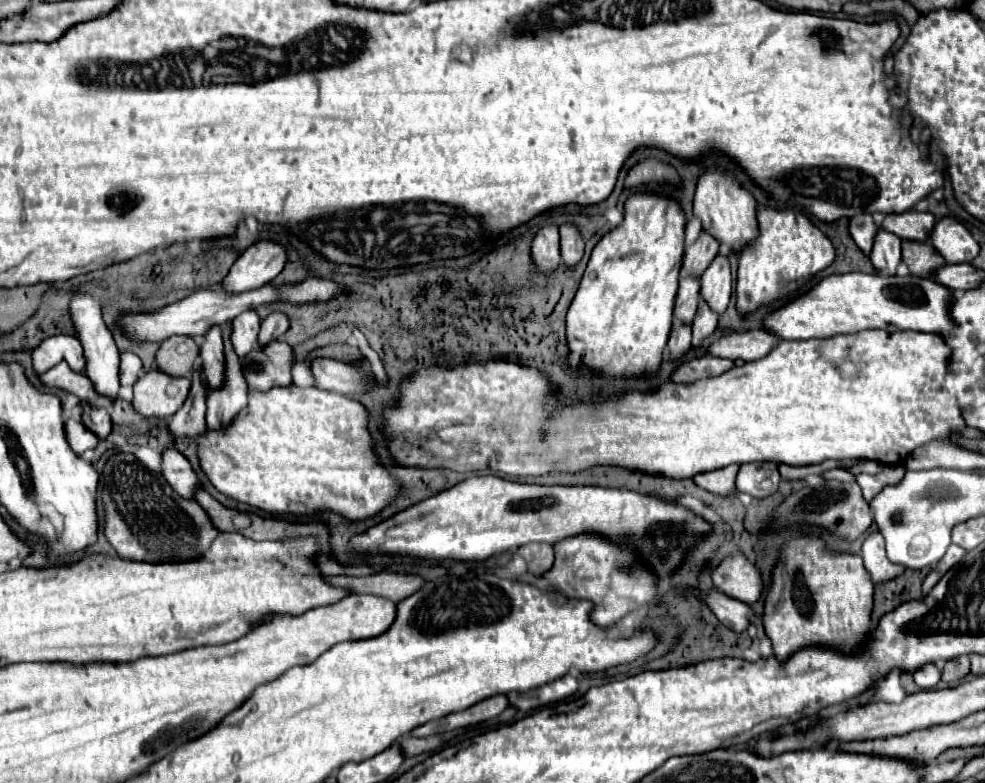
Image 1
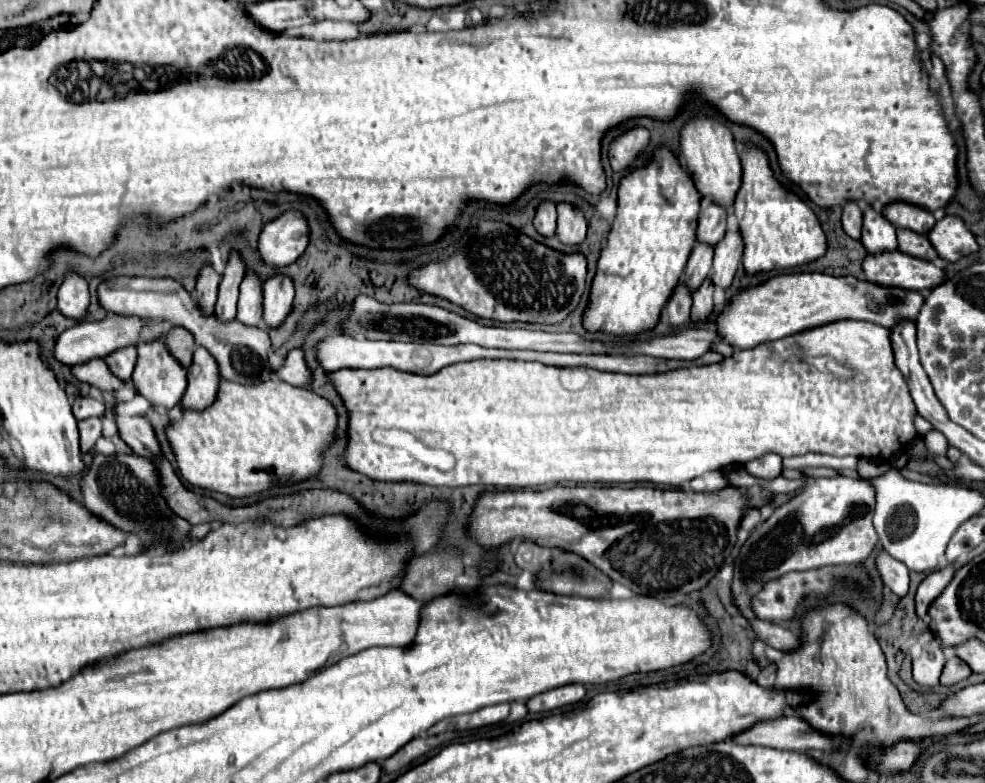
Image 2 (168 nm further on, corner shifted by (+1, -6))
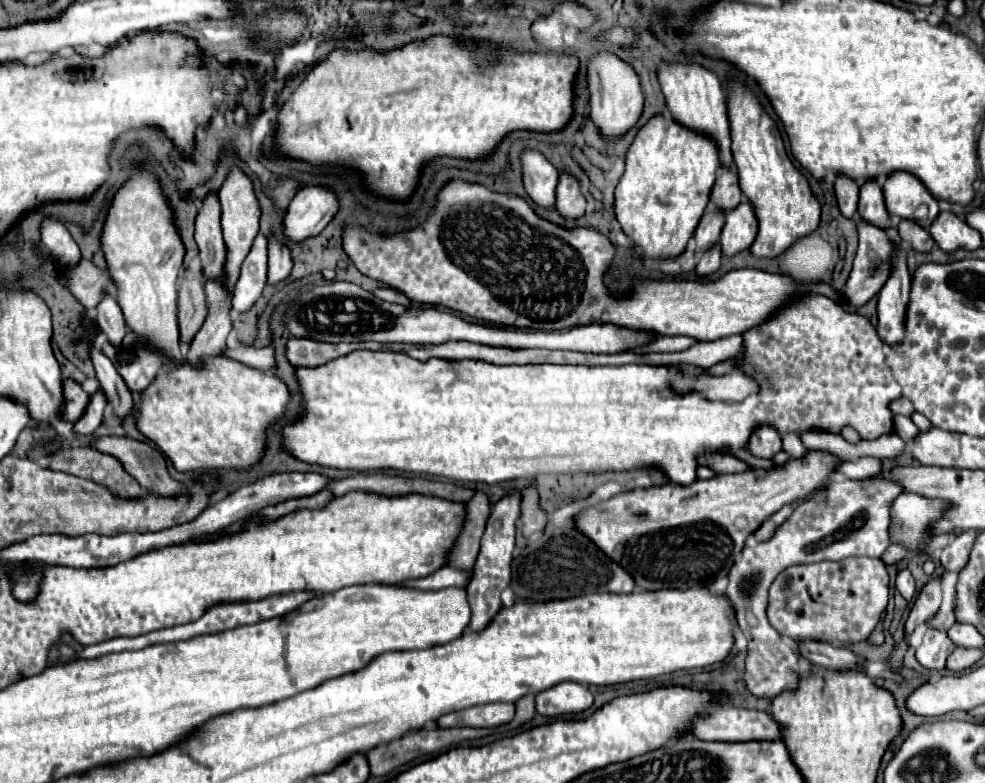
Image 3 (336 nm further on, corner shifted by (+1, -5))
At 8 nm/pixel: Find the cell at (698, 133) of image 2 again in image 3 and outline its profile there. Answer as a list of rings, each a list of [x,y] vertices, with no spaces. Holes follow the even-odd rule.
[[[673,63],[673,65],[661,65],[659,67],[659,83],[663,89],[663,95],[667,99],[667,107],[671,111],[671,117],[687,127],[689,131],[695,131],[699,135],[707,135],[715,141],[719,149],[719,159],[723,167],[733,165],[731,155],[731,135],[729,135],[729,119],[727,119],[727,103],[725,93],[721,89],[721,81],[715,73],[709,69],[697,65],[697,63]]]

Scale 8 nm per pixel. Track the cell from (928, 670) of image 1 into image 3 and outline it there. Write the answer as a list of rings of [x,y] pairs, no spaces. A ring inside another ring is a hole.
[[[927,629],[923,635],[923,643],[915,649],[915,657],[925,669],[943,671],[945,661],[953,651],[955,651],[955,645],[945,633],[937,629]]]

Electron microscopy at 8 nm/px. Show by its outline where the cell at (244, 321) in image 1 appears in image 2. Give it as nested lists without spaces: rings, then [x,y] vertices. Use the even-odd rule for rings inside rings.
[[[247,270],[241,292],[239,292],[239,304],[237,304],[237,320],[247,326],[259,326],[263,318],[263,300],[261,300],[261,278]]]

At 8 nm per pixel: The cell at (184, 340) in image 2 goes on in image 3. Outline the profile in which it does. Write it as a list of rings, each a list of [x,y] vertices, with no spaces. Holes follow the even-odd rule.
[[[191,269],[183,273],[183,283],[179,285],[177,297],[177,319],[179,319],[179,337],[181,343],[189,345],[191,339],[203,325],[207,317],[205,291],[203,291],[203,275],[193,273]]]

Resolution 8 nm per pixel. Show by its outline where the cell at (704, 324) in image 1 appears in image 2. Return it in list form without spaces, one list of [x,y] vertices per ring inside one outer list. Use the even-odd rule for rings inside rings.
[[[709,278],[709,280],[703,280],[703,284],[693,294],[691,318],[695,322],[705,322],[705,320],[709,320],[711,310],[713,310],[713,284]]]

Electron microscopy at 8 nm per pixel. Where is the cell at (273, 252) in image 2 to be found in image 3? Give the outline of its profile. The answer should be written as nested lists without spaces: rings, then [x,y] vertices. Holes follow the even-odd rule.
[[[299,189],[283,217],[283,235],[293,243],[317,237],[333,219],[337,207],[337,195],[331,189]]]

